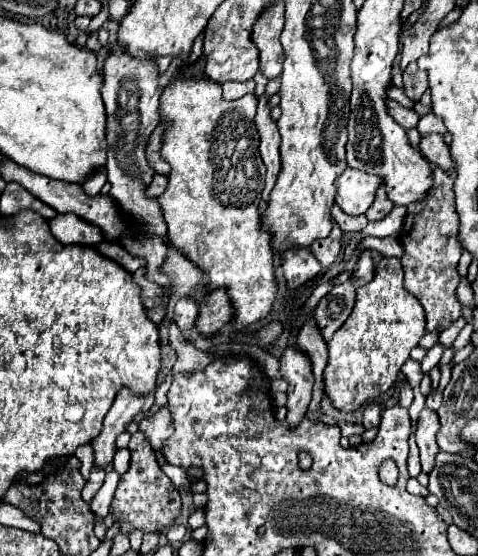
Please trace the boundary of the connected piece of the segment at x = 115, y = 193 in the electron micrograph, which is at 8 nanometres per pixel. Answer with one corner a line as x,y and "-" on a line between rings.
113,43
113,51
103,67
103,103
107,109
107,181
111,183
109,195
121,205
123,213
137,221
137,229
141,237
123,241
125,249
145,259
145,271
149,281
155,281
167,293
169,285
165,285
165,277
157,273
161,261
165,261
165,233
167,225
161,215
161,207
155,197
147,197
143,189
153,179
153,169
145,159
145,147
149,135
157,127
157,109
161,85
165,85
165,77
157,75
157,67
153,61
137,61
133,57
125,57
117,53
117,43

